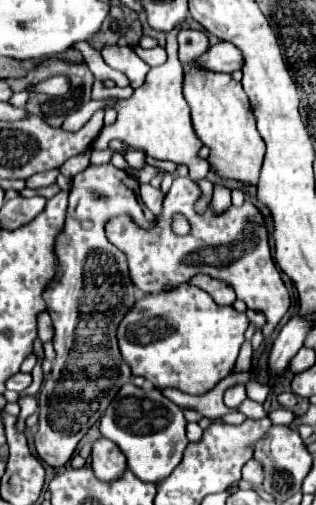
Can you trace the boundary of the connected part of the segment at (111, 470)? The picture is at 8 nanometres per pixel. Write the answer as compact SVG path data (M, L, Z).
M98 438L92 444L92 470L100 480L116 480L122 476L122 472L126 470L126 458L122 454L122 450L118 450L118 446L114 446L114 442L110 442L108 438Z

